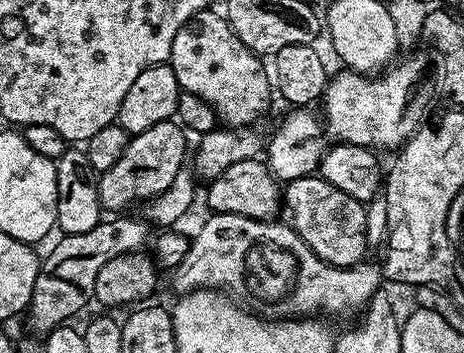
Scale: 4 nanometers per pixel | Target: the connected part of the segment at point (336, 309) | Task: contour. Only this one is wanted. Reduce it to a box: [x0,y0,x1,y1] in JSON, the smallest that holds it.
[170,213,381,319]

